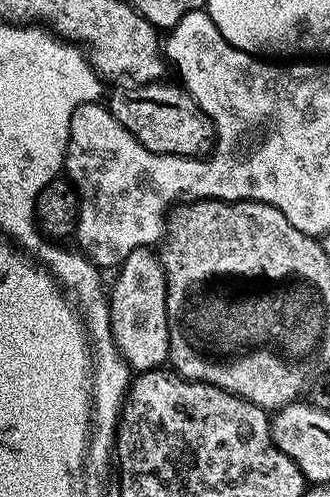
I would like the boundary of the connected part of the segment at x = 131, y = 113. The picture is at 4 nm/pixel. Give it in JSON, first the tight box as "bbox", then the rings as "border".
{"bbox":[106,82,214,156],"border":[[[140,82],[135,86],[128,86],[132,88],[116,88],[112,92],[112,97],[106,100],[106,107],[115,120],[123,126],[129,134],[131,134],[136,141],[142,146],[146,146],[146,150],[156,152],[160,156],[203,156],[211,149],[214,143],[214,133],[212,130],[212,122],[208,119],[208,116],[198,106],[198,102],[191,94],[188,93],[183,87],[175,88],[172,84],[164,84],[165,82]]]}

